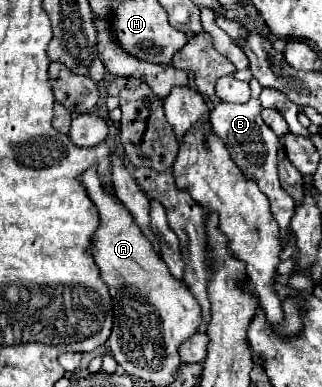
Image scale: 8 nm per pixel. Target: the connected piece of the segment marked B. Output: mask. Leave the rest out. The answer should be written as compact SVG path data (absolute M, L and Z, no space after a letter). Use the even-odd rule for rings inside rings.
M251 98L245 104L229 104L229 102L219 102L211 110L211 128L213 132L221 138L221 142L229 148L229 154L233 162L241 168L241 172L253 180L261 192L269 198L271 202L271 212L281 228L281 242L285 242L289 222L293 218L293 200L291 196L281 188L279 178L277 178L277 152L279 152L279 136L273 134L273 130L263 122L261 118L261 102Z

